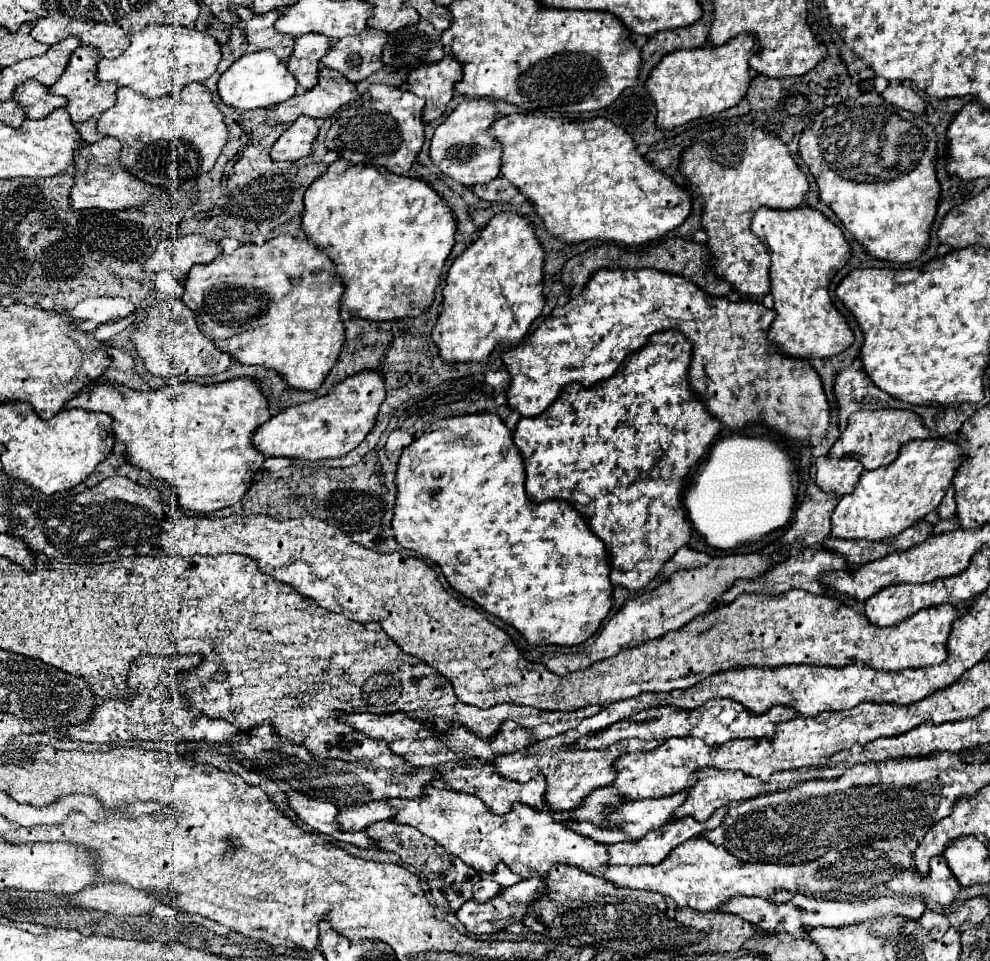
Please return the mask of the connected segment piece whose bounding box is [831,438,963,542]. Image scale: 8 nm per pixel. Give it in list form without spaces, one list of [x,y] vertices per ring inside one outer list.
[[[945,438],[911,440],[901,446],[899,458],[877,470],[863,470],[855,492],[843,496],[831,514],[831,536],[843,540],[883,540],[907,530],[933,512],[963,460],[963,450]]]

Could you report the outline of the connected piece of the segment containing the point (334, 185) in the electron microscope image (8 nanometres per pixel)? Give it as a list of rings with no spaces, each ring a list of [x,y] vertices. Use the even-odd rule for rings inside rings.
[[[337,160],[307,188],[301,230],[319,250],[327,248],[331,262],[337,266],[337,276],[345,286],[341,310],[365,320],[395,320],[417,316],[433,302],[445,260],[455,246],[457,224],[447,202],[427,182],[397,176],[377,166]]]

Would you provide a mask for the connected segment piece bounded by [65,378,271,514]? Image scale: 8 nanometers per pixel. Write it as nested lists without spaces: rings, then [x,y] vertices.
[[[251,378],[219,384],[181,382],[149,392],[95,382],[71,398],[65,408],[109,414],[113,418],[115,442],[125,446],[123,460],[171,484],[179,504],[191,512],[207,514],[235,504],[265,460],[251,446],[251,434],[271,414],[259,384]]]

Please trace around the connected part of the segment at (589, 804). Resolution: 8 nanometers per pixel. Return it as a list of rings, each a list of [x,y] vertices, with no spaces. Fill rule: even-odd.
[[[605,786],[605,788],[599,788],[595,792],[591,792],[583,804],[571,812],[563,812],[561,814],[561,820],[567,820],[567,818],[575,818],[575,820],[587,820],[587,822],[593,822],[597,826],[605,826],[605,822],[599,820],[599,816],[603,816],[603,808],[605,806],[619,806],[623,800],[621,796],[611,788],[611,786]]]

